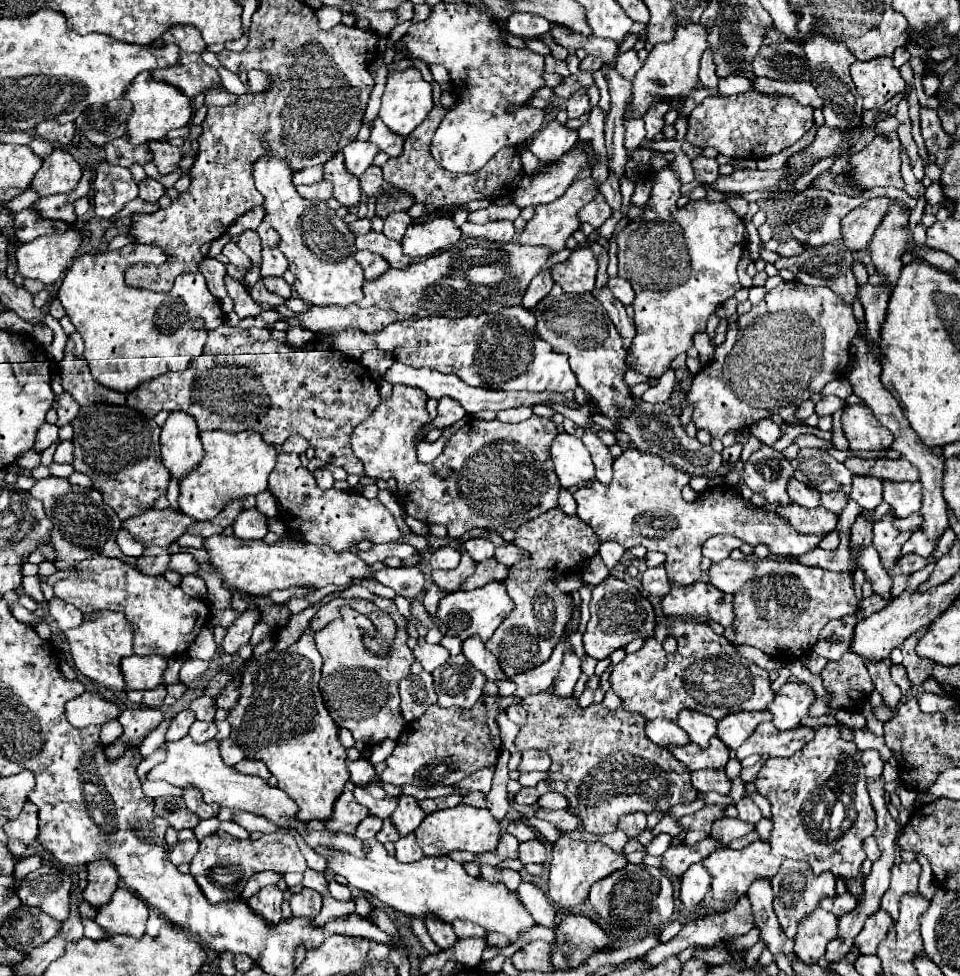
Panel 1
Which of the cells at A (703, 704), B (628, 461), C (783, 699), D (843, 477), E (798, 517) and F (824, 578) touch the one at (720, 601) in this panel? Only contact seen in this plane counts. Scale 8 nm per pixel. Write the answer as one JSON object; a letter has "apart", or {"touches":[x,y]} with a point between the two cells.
{"A":{"touches":[684,618]},"B":{"touches":[688,584]},"C":"apart","D":"apart","E":"apart","F":{"touches":[734,612]}}

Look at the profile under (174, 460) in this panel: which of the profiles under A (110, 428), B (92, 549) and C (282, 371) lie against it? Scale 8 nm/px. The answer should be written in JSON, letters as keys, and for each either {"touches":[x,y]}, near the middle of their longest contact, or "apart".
{"A":{"touches":[161,454]},"B":"apart","C":{"touches":[188,415]}}

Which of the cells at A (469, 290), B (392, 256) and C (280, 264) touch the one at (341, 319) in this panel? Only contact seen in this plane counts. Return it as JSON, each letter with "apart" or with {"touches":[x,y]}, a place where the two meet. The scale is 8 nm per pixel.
{"A":{"touches":[379,307]},"B":"apart","C":"apart"}

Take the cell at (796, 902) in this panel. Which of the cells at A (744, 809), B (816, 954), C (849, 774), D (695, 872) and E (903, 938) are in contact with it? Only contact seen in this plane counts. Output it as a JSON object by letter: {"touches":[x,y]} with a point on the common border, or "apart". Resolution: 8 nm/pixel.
{"A":"apart","B":{"touches":[802,919]},"C":{"touches":[811,867]},"D":"apart","E":"apart"}

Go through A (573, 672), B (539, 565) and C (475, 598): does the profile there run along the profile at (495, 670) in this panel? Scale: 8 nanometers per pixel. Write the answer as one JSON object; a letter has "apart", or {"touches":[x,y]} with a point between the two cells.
{"A":"apart","B":{"touches":[496,659]},"C":{"touches":[476,635]}}

